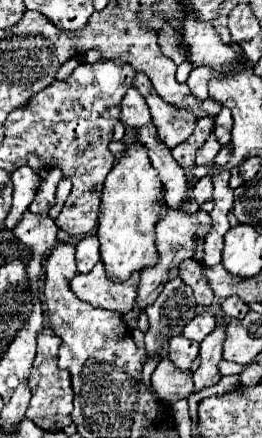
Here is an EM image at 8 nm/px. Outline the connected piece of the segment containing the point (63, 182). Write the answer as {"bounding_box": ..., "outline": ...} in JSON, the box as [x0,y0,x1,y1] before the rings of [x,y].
{"bounding_box":[50,177,71,220],"outline":[[[62,177],[56,191],[56,204],[54,204],[52,214],[50,214],[50,216],[52,216],[52,220],[56,220],[56,218],[58,218],[58,214],[60,214],[60,210],[62,210],[62,206],[64,206],[66,198],[69,196],[71,189],[71,181],[67,177]]]}

